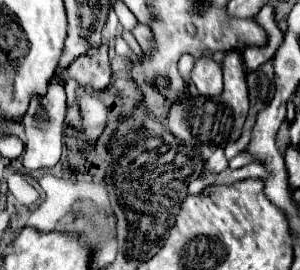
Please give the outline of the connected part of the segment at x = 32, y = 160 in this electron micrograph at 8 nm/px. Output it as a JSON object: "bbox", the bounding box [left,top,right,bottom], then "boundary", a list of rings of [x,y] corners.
{"bbox":[20,82,66,170],"boundary":[[[50,82],[48,92],[42,98],[34,98],[30,102],[26,116],[22,118],[22,126],[24,126],[24,132],[26,132],[26,144],[24,144],[24,154],[22,154],[20,162],[26,170],[52,168],[60,160],[64,116],[66,116],[66,92],[60,84]]]}

